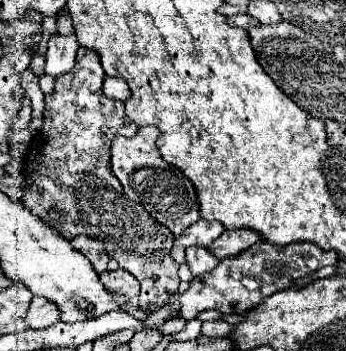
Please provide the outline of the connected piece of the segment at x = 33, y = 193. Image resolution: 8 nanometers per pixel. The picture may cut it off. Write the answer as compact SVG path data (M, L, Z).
M80 47L72 71L58 77L54 91L46 95L44 125L26 155L22 203L44 221L48 221L46 213L52 207L62 211L64 217L54 225L68 241L76 235L104 241L108 255L140 281L140 309L146 315L152 315L178 291L180 285L178 263L170 257L174 235L146 213L140 203L134 203L110 171L112 139L134 137L138 125L126 119L124 103L106 99L102 93L102 79L104 71L98 53Z

